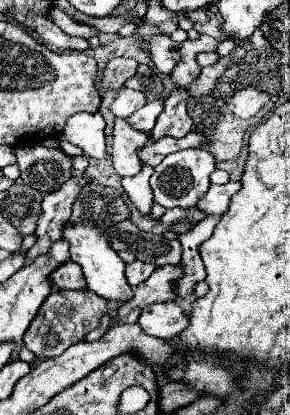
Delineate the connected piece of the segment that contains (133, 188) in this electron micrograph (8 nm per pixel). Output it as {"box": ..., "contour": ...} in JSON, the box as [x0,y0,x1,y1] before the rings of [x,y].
{"box":[121,163,153,215],"contour":[[[143,163],[141,173],[121,179],[121,185],[123,185],[125,193],[129,195],[129,201],[137,207],[137,211],[141,215],[149,215],[149,211],[153,207],[153,195],[151,195],[151,187],[149,187],[151,173],[153,173],[153,167]]]}

